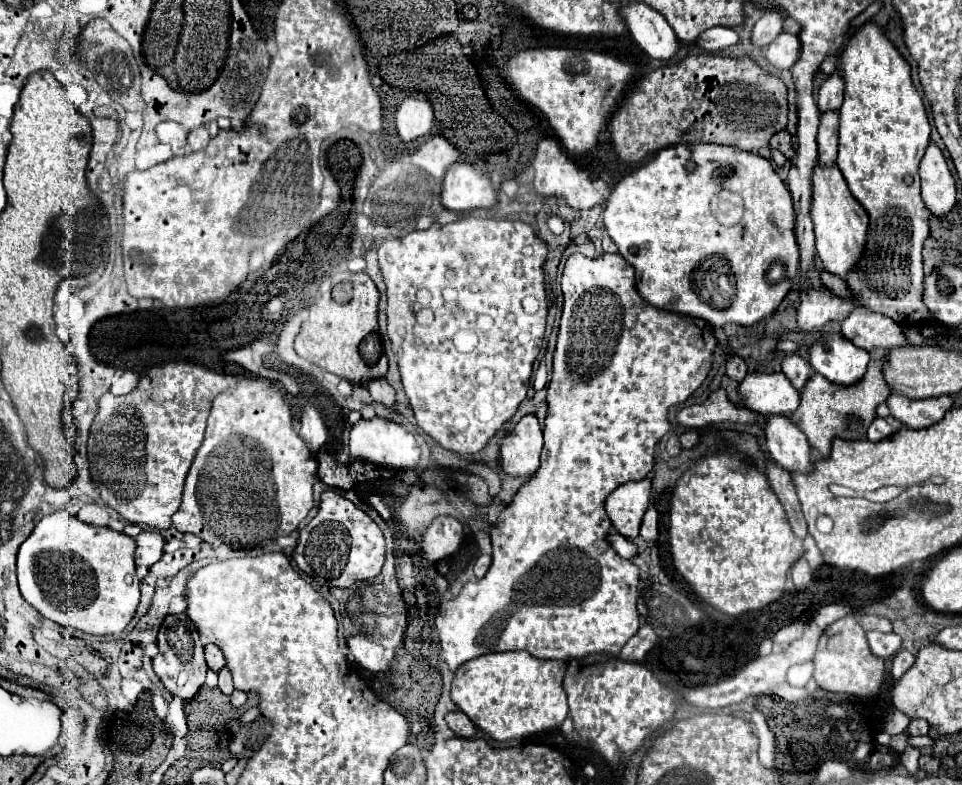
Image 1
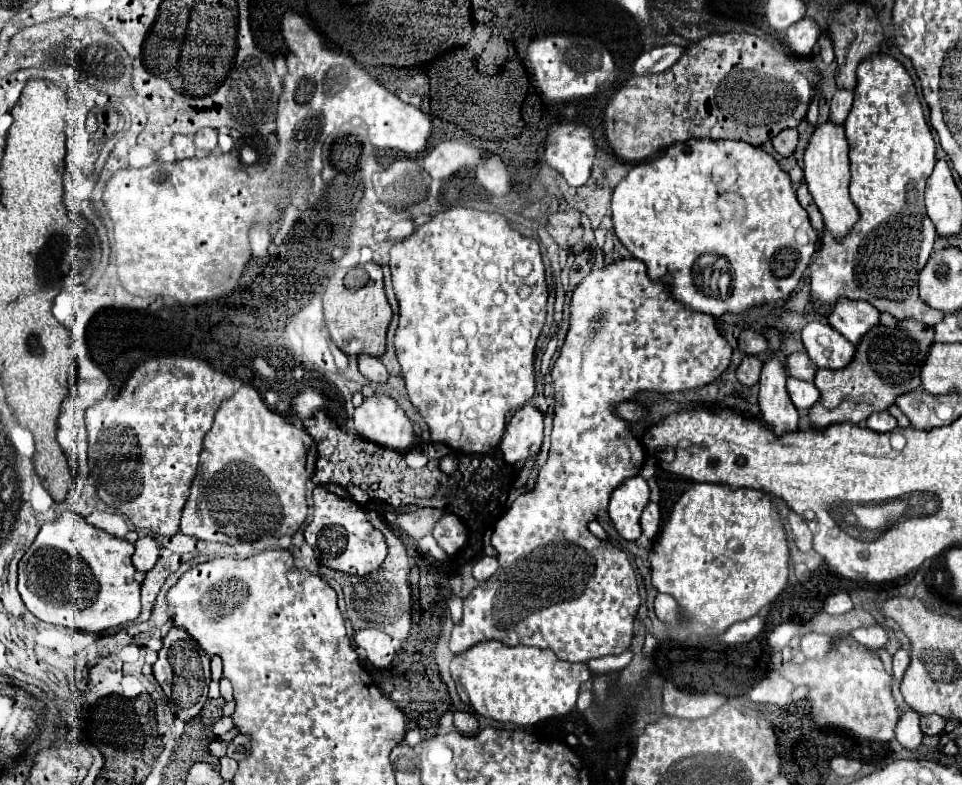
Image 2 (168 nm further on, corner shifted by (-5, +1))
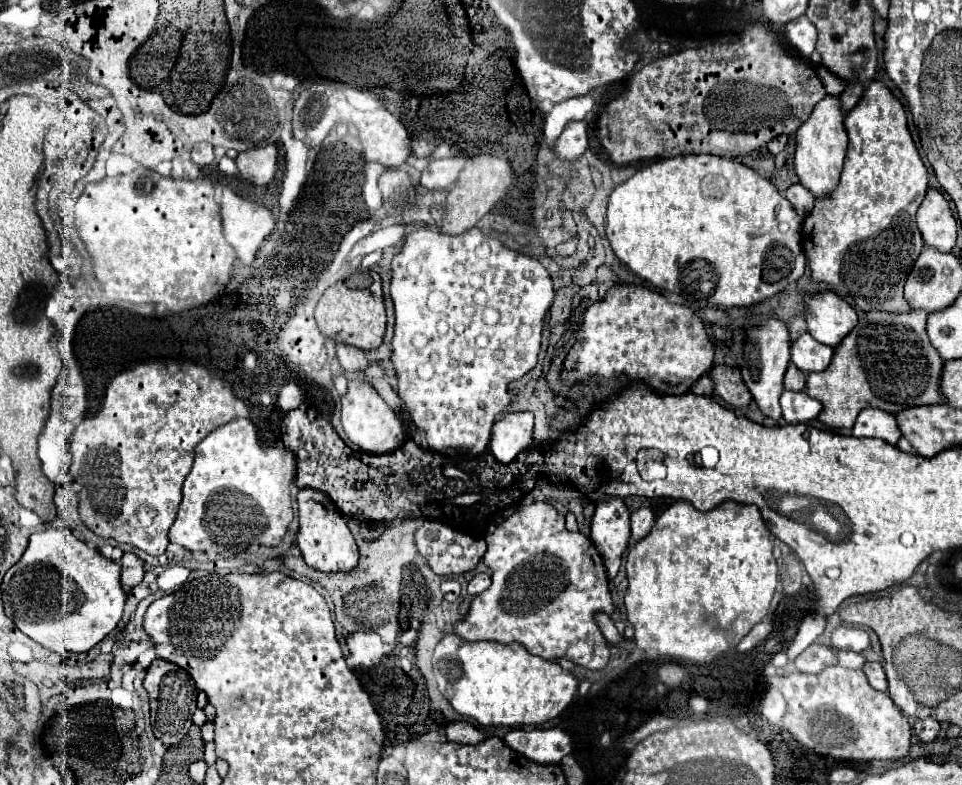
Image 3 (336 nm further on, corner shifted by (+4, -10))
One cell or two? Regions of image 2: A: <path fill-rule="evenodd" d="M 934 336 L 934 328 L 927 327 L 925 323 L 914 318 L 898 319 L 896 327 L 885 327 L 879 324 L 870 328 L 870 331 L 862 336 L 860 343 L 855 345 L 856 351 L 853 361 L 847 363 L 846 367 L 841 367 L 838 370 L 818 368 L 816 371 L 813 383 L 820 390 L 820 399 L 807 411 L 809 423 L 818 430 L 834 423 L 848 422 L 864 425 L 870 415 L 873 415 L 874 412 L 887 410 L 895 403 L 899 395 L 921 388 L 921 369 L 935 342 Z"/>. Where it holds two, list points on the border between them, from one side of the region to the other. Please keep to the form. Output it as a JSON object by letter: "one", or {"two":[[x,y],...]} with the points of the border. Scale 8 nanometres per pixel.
{"A":"one"}

